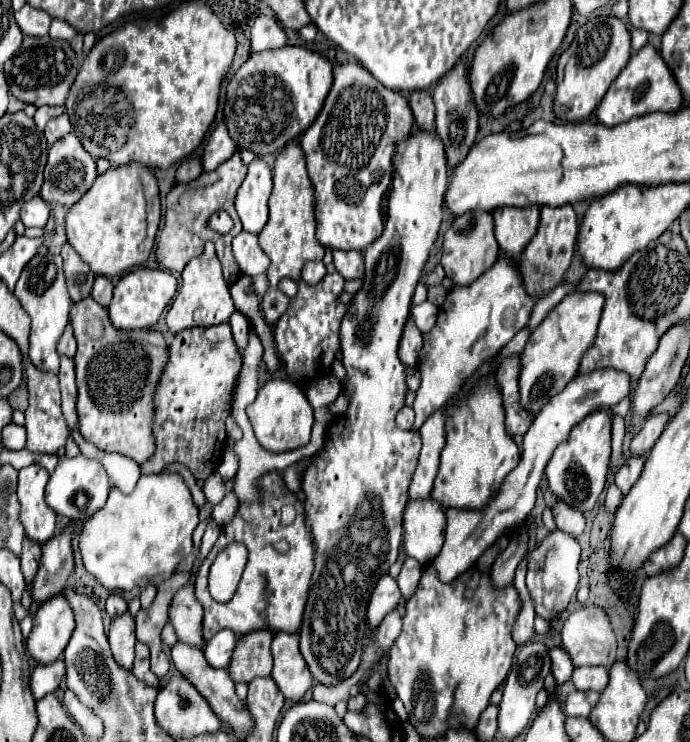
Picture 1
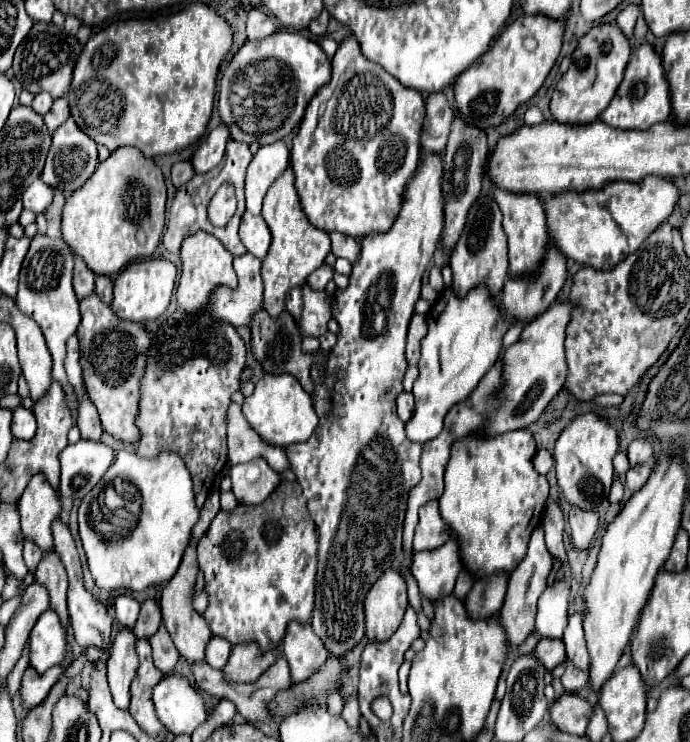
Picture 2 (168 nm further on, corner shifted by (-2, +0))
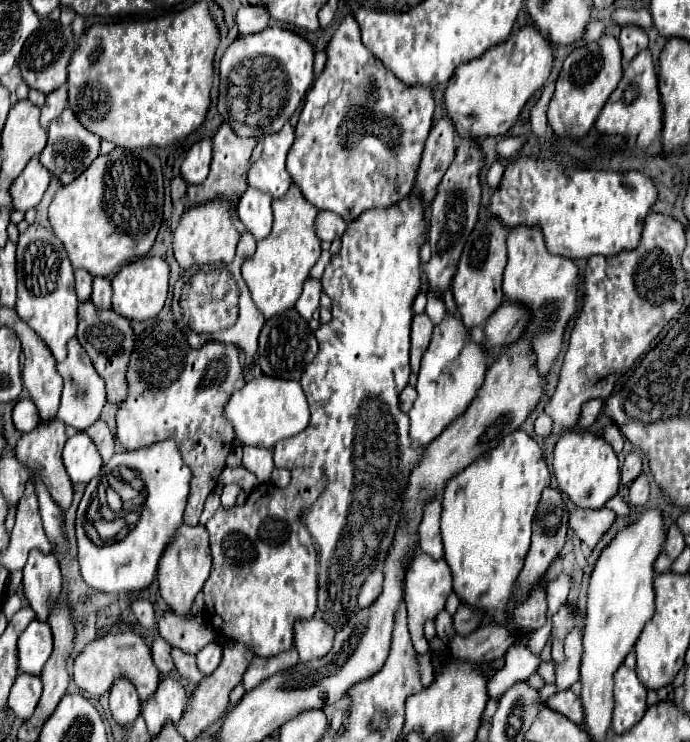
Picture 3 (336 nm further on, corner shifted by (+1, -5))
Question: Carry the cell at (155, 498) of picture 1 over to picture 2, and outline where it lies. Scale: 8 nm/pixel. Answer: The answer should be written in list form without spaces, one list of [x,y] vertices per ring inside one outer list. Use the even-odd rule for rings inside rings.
[[[120,450],[114,464],[104,474],[104,482],[112,482],[116,476],[132,480],[142,494],[142,510],[136,528],[118,540],[102,540],[90,526],[90,514],[78,514],[80,540],[88,558],[88,570],[102,590],[146,590],[148,586],[166,584],[178,570],[182,554],[188,546],[192,528],[198,522],[198,508],[194,504],[190,470],[170,450],[164,450],[152,458],[136,458],[136,452]]]

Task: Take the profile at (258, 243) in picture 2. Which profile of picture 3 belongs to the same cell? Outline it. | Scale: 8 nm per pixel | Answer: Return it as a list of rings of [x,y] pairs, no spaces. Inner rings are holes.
[[[249,187],[239,201],[237,213],[239,213],[239,221],[245,225],[247,231],[251,231],[255,241],[267,239],[267,233],[271,233],[271,223],[273,223],[269,195],[263,195]]]

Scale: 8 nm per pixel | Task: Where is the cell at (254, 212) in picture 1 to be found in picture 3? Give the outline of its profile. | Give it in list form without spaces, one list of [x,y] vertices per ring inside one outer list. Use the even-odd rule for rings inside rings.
[[[287,123],[279,133],[263,139],[263,153],[249,169],[249,187],[279,199],[291,185],[291,177],[285,169],[285,157],[293,145],[293,129]]]

